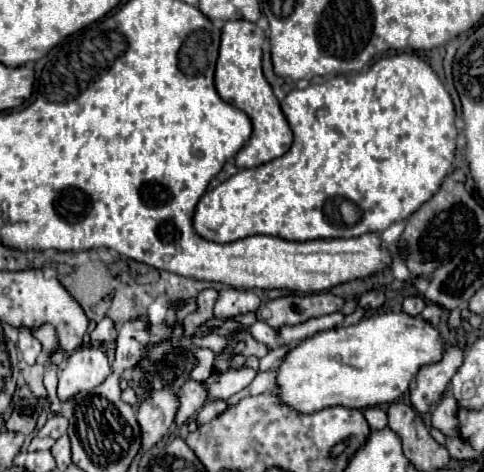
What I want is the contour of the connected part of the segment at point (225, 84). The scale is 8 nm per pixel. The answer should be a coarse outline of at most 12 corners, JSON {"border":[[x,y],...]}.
{"border":[[222,28],[216,90],[250,112],[254,132],[234,156],[256,168],[288,152],[292,130],[262,74],[264,32]]}

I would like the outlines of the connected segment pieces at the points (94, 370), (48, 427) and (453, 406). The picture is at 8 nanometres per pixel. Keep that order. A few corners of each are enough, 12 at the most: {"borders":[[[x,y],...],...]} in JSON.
{"borders":[[[78,350],[58,376],[58,400],[100,386],[110,364],[100,350]],[[52,414],[38,436],[58,440],[68,430],[68,420]],[[450,392],[432,412],[432,426],[458,438],[456,400]]]}

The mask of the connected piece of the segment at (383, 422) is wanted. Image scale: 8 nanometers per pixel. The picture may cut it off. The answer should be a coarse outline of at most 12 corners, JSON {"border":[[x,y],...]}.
{"border":[[366,408],[372,430],[388,426],[388,416],[382,408]]}

